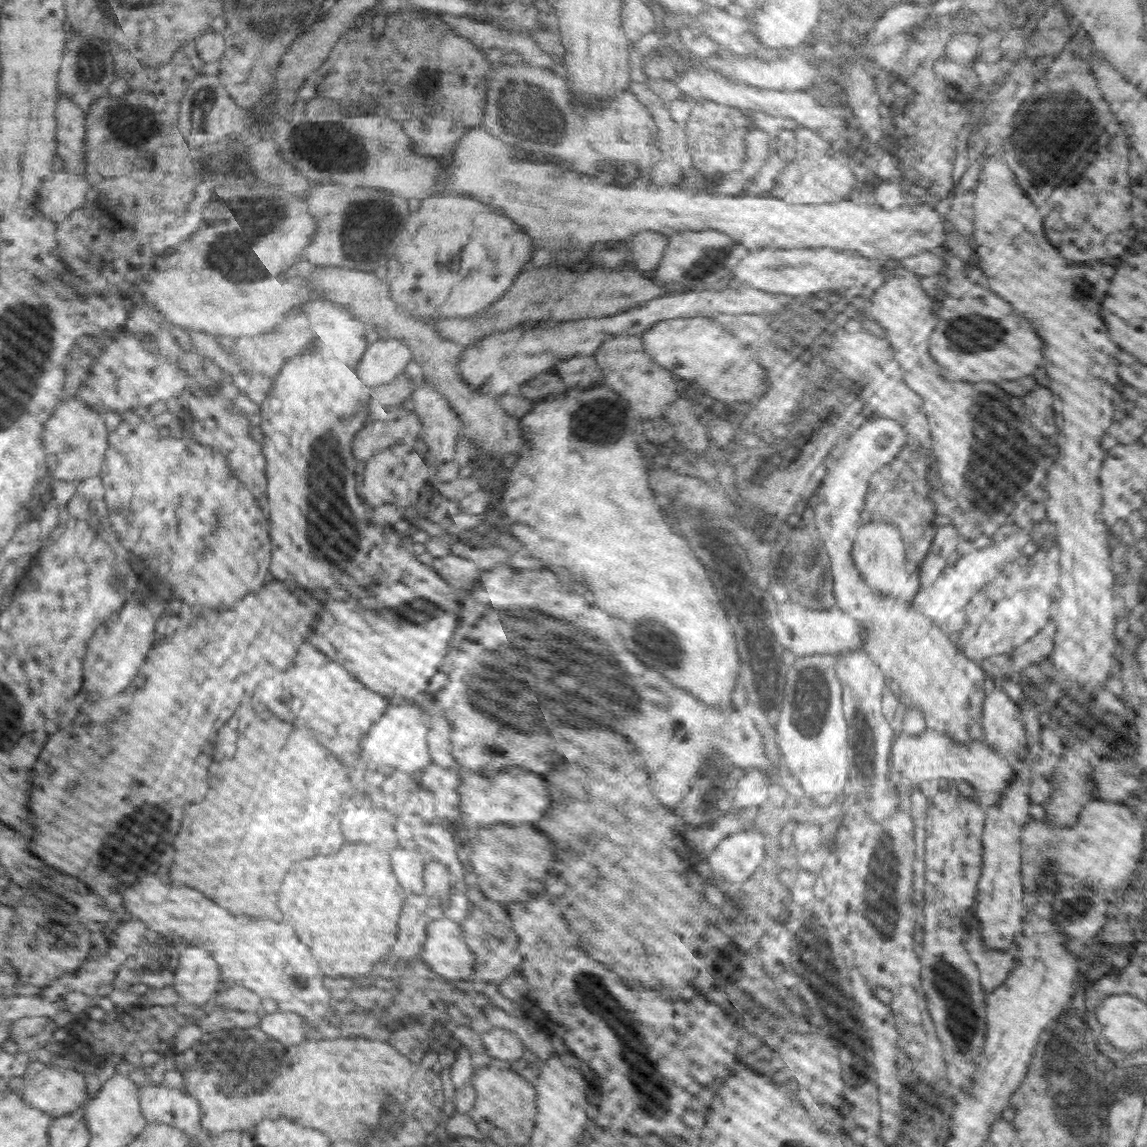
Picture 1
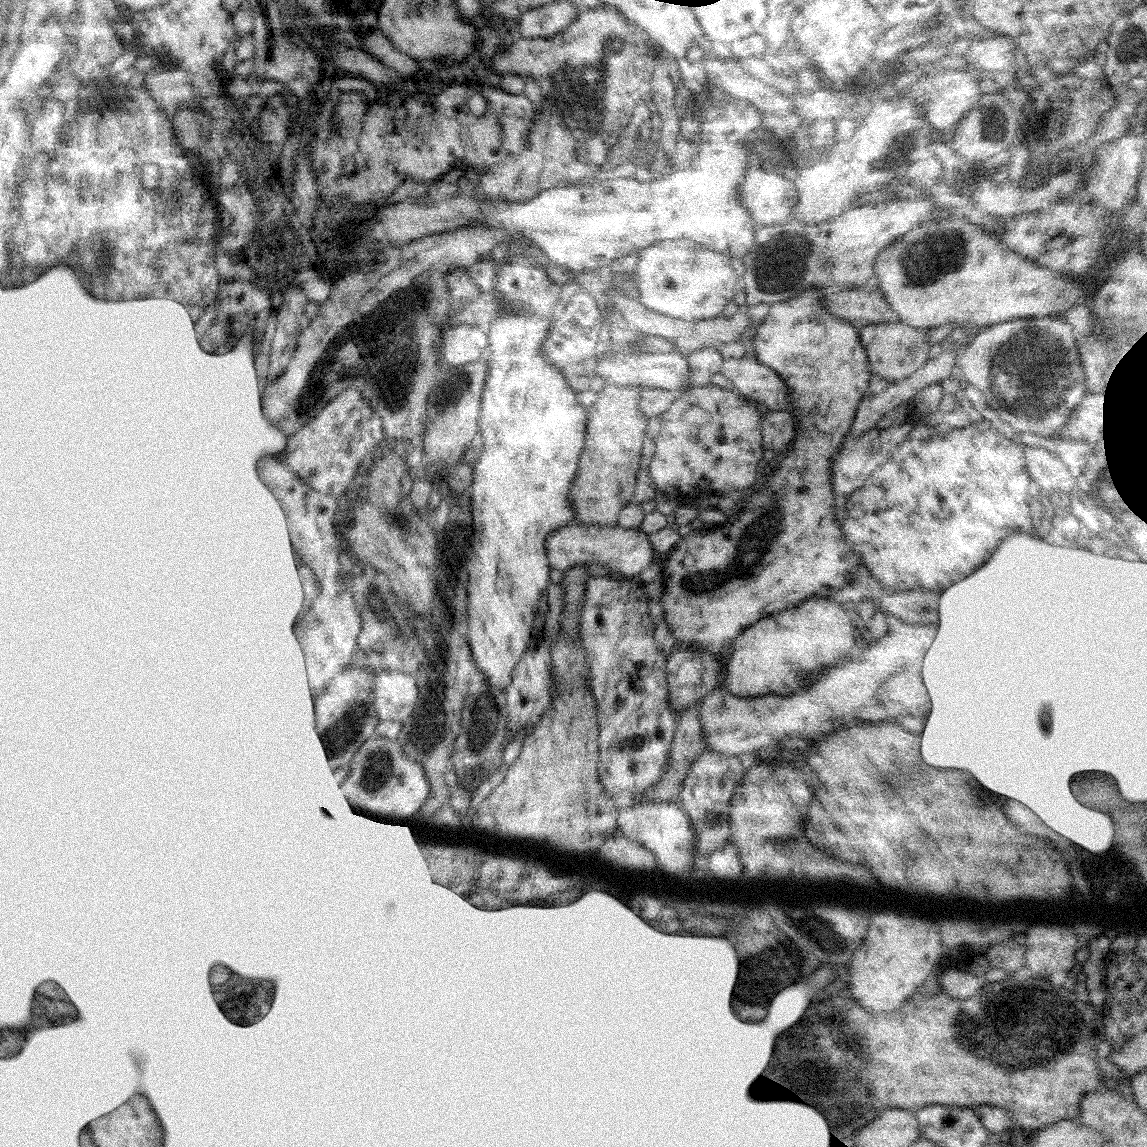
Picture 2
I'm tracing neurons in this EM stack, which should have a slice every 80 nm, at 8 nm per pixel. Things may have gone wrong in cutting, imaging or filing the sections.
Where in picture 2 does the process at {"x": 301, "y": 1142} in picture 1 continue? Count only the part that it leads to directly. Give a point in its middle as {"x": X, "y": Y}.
{"x": 956, "y": 1127}

